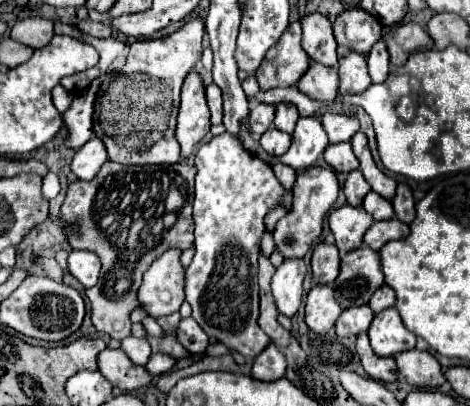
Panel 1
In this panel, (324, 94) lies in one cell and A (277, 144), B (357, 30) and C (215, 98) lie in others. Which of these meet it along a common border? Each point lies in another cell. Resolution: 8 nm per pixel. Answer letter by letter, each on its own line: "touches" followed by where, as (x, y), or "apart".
A: apart
B: apart
C: apart

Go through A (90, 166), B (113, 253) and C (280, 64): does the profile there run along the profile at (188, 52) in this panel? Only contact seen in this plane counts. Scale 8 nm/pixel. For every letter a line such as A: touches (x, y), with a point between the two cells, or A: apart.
A: touches (103, 144)
B: touches (143, 164)
C: apart

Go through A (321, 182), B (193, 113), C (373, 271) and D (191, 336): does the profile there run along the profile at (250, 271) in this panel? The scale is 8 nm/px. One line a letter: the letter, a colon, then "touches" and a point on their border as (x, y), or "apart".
A: touches (290, 199)
B: touches (197, 148)
C: apart
D: touches (200, 326)

